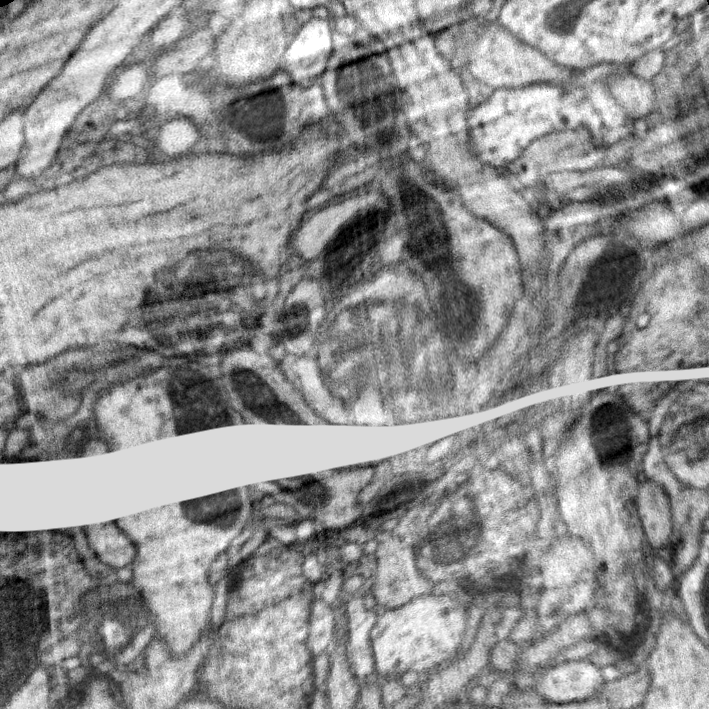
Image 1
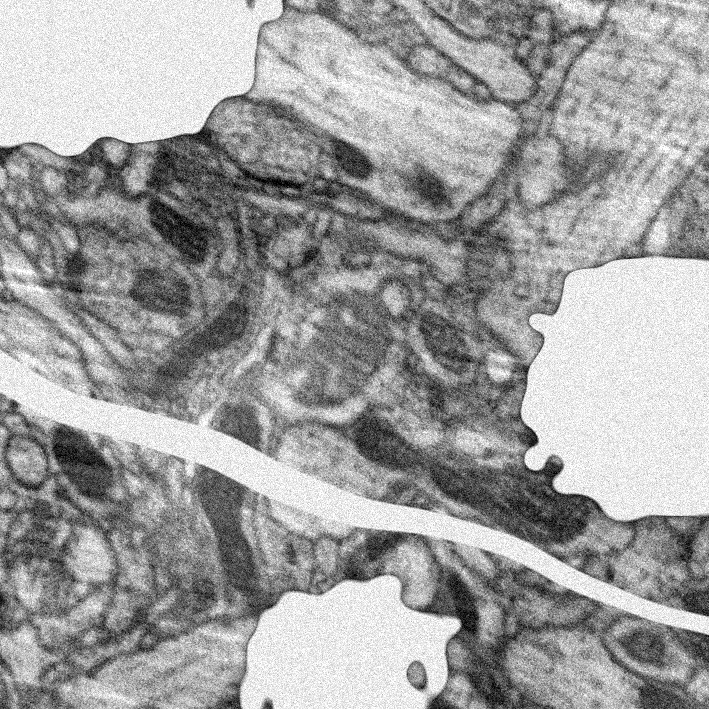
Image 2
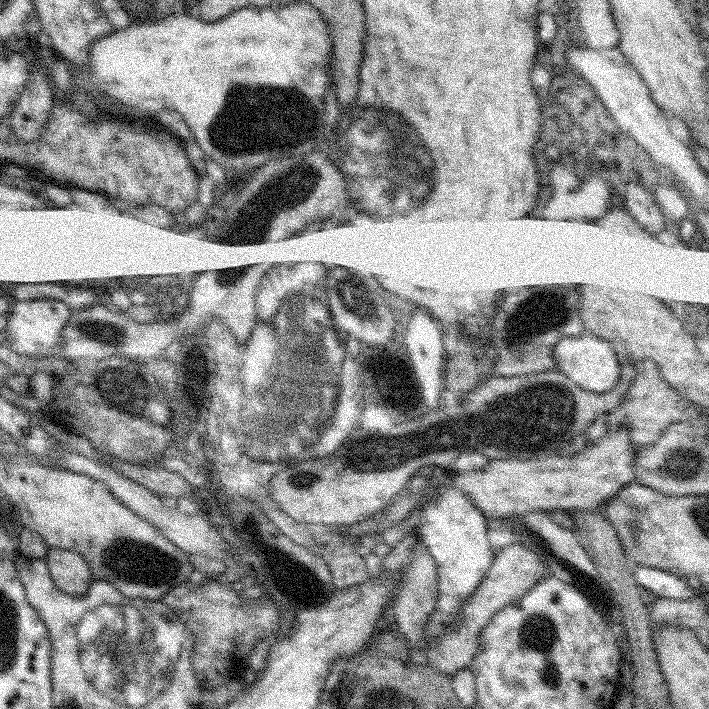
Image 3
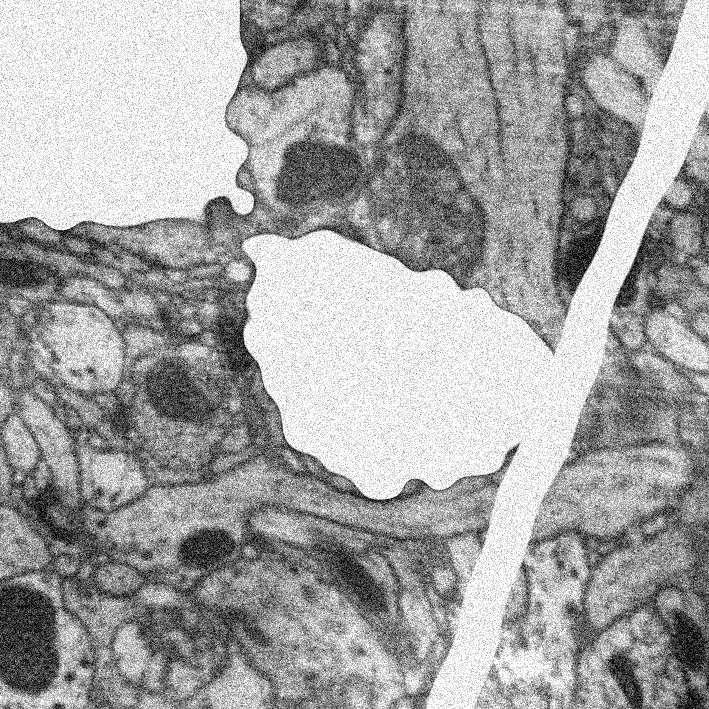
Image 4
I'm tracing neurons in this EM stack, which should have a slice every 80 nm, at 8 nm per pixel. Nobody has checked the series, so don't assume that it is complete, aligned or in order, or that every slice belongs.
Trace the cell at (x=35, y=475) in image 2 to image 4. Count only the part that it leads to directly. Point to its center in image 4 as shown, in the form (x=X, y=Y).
(x=113, y=578)

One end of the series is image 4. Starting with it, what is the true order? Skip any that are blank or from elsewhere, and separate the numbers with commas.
4, 1, 3, 2

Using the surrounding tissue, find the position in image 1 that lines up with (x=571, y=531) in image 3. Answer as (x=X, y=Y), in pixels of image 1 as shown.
(x=450, y=25)

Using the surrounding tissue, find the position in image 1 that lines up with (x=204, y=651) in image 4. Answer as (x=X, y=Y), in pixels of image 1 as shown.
(x=704, y=405)

